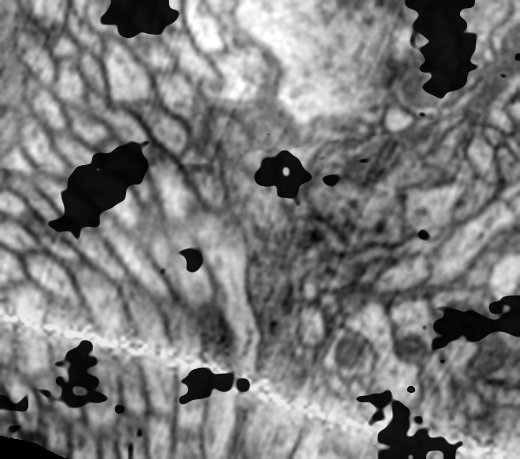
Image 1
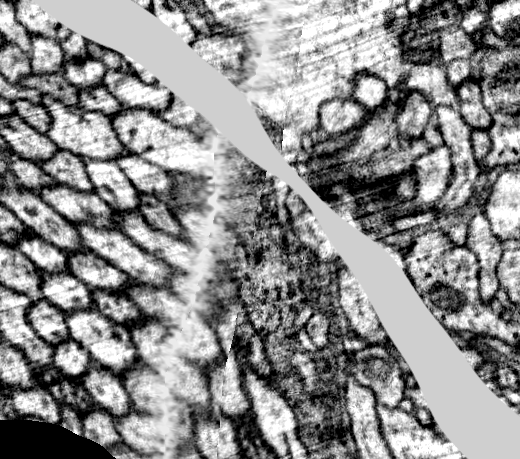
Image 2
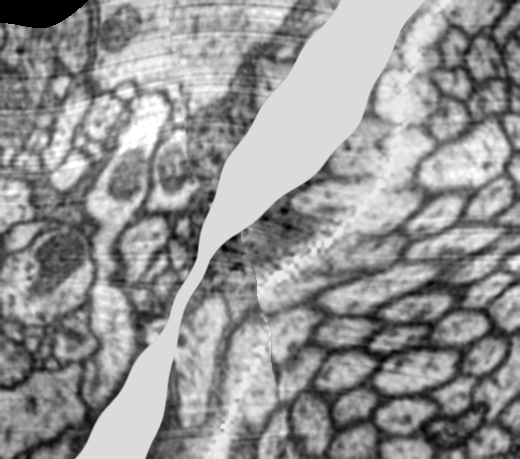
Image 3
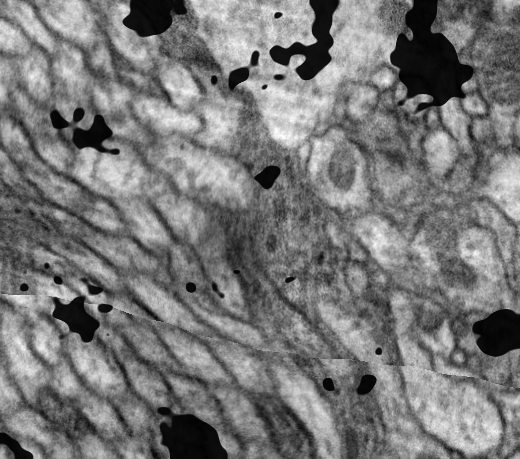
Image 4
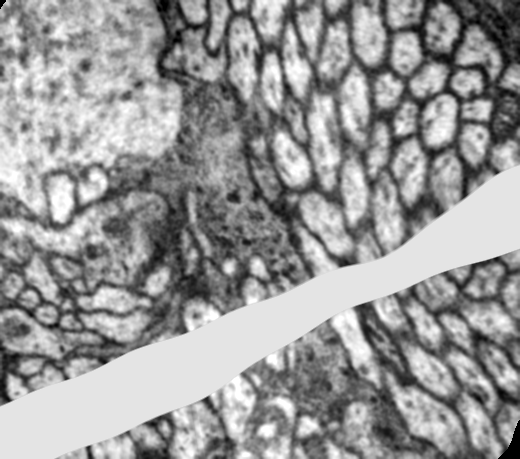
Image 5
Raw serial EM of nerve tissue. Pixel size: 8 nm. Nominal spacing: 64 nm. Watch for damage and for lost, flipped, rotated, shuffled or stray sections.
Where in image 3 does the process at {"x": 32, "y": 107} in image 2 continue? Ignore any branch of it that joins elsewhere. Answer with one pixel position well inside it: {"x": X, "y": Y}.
{"x": 519, "y": 128}

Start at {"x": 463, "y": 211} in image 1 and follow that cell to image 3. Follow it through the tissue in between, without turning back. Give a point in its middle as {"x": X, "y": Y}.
{"x": 27, "y": 161}

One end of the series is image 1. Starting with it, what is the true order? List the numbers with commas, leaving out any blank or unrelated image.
1, 5, 2, 4, 3

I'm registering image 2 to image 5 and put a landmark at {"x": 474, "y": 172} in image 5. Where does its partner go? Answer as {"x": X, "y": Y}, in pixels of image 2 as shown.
{"x": 122, "y": 403}

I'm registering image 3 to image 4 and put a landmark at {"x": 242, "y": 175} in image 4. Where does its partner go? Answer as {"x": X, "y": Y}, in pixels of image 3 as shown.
{"x": 317, "y": 190}

